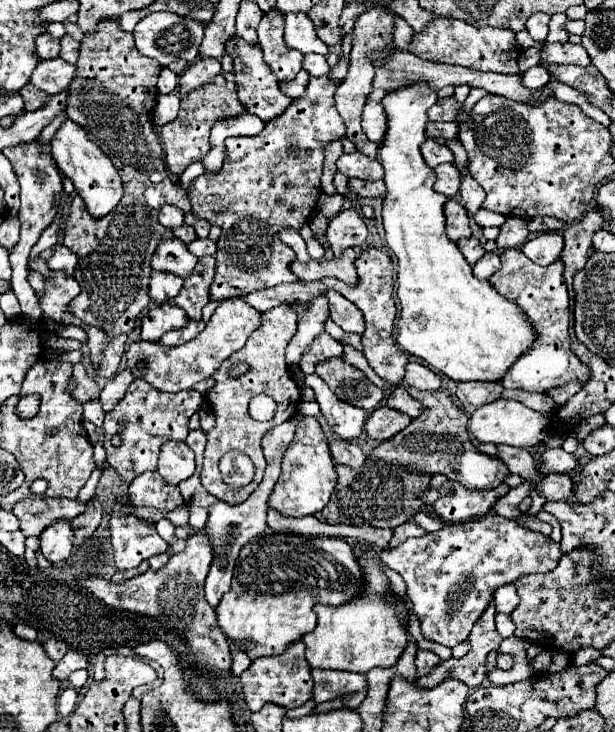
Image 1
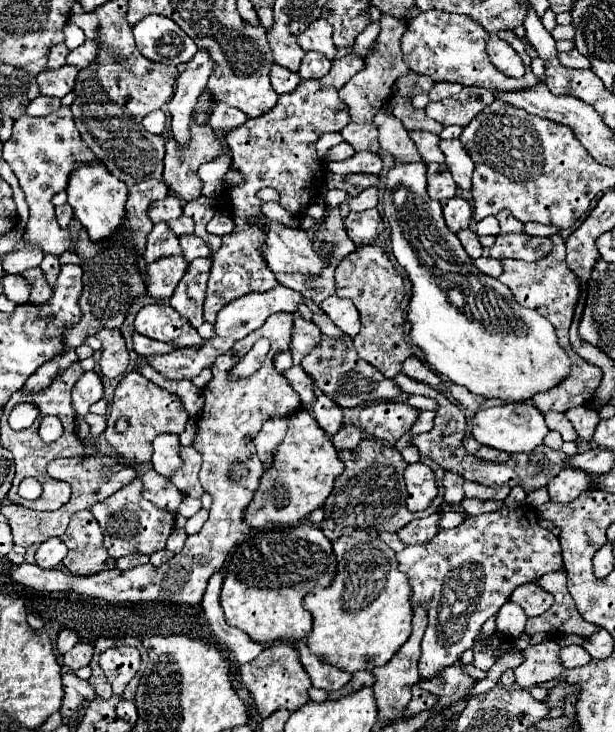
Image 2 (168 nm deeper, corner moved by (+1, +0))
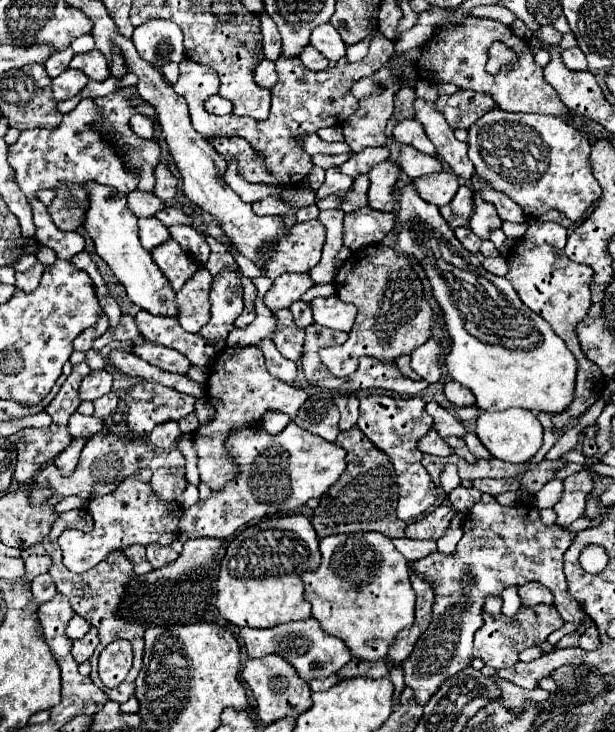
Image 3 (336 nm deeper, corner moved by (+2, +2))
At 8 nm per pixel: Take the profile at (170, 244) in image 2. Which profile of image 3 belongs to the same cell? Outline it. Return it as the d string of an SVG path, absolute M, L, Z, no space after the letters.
M156 217L140 219L138 227L140 227L140 241L142 241L144 249L148 249L148 251L152 251L154 247L158 247L160 243L170 239L168 229Z

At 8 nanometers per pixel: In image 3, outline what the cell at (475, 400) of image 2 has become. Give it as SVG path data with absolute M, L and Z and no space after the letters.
M448 381L444 387L444 395L450 403L458 405L458 407L466 407L466 405L474 405L474 395L470 389L462 387L458 381Z

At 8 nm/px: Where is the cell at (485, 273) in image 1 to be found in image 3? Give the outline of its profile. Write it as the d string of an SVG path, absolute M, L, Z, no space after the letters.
M480 257L482 267L494 275L506 275L508 273L508 263L504 257Z

